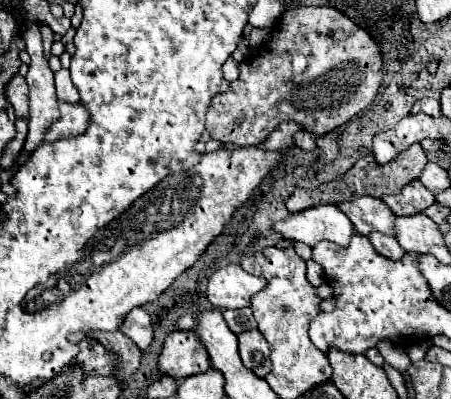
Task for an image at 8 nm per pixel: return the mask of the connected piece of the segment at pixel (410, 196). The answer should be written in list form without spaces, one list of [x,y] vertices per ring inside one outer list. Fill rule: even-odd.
[[[415,180],[405,186],[399,194],[385,196],[383,200],[397,216],[413,216],[427,210],[435,202],[435,196],[419,180]]]

